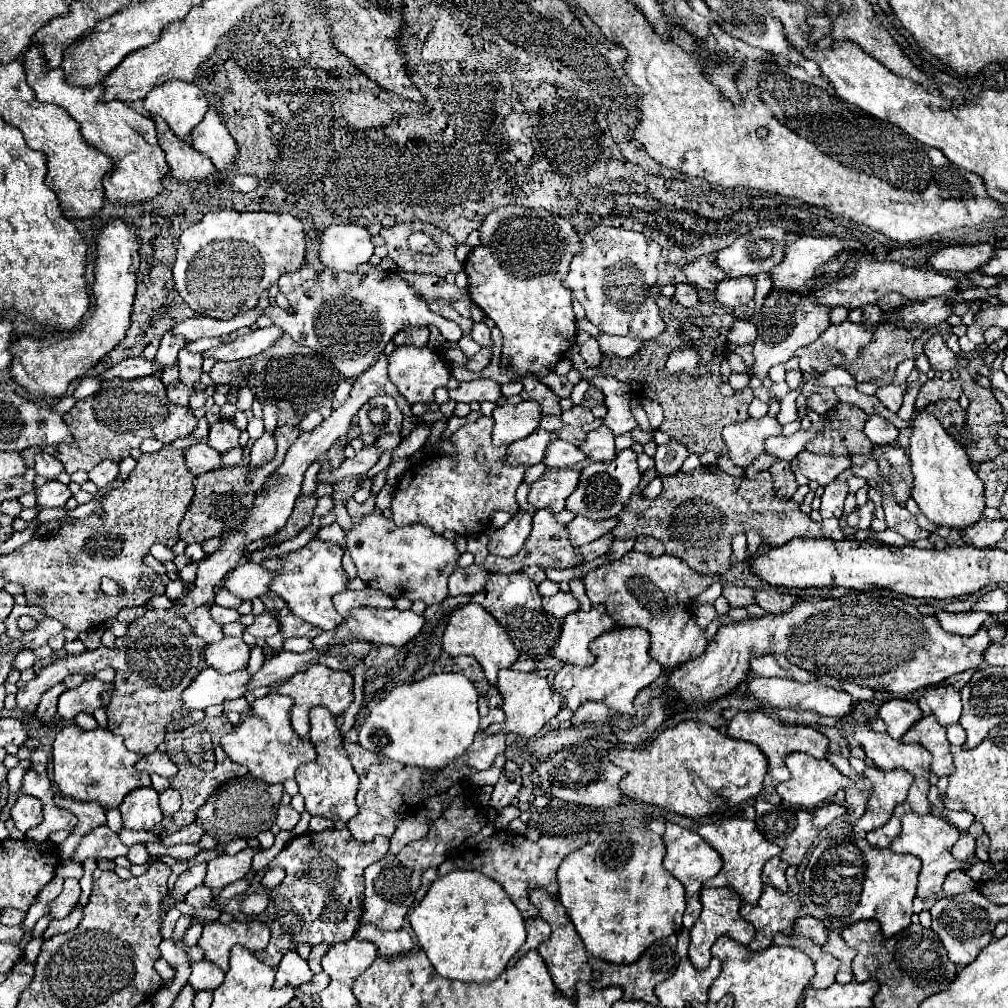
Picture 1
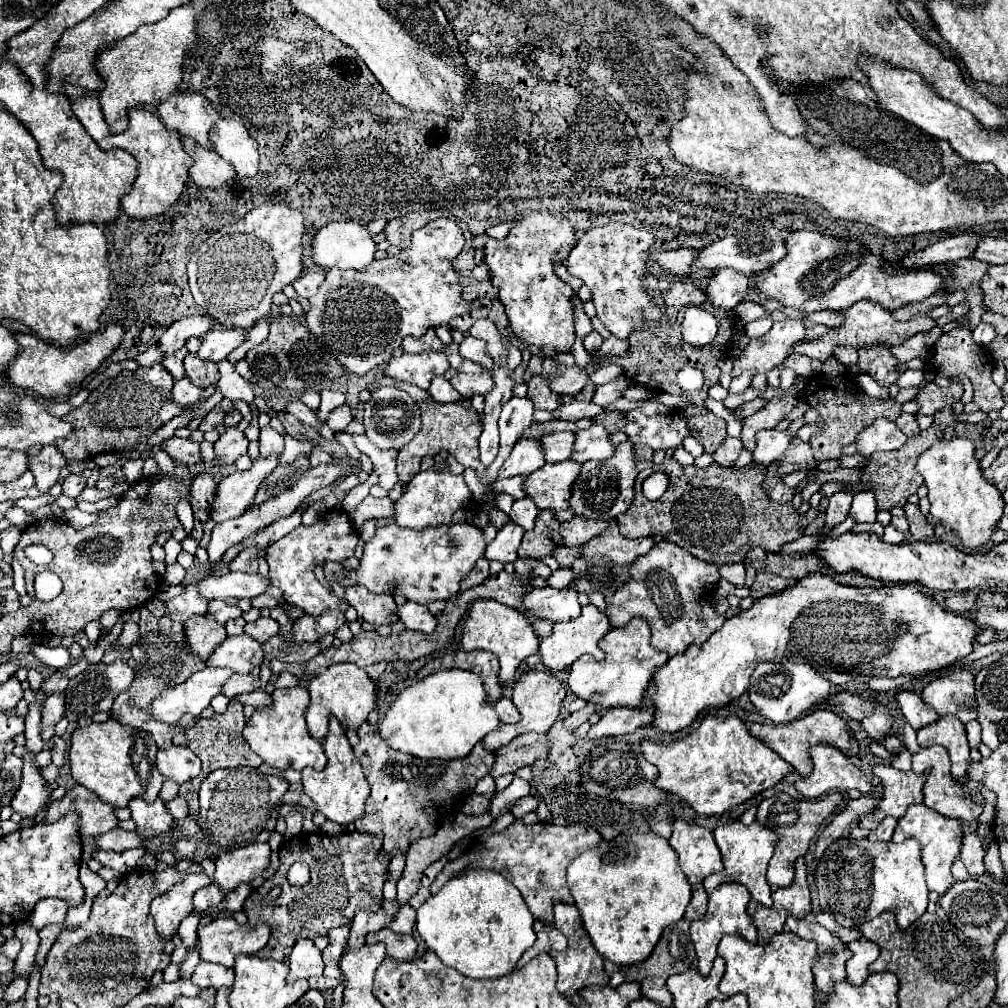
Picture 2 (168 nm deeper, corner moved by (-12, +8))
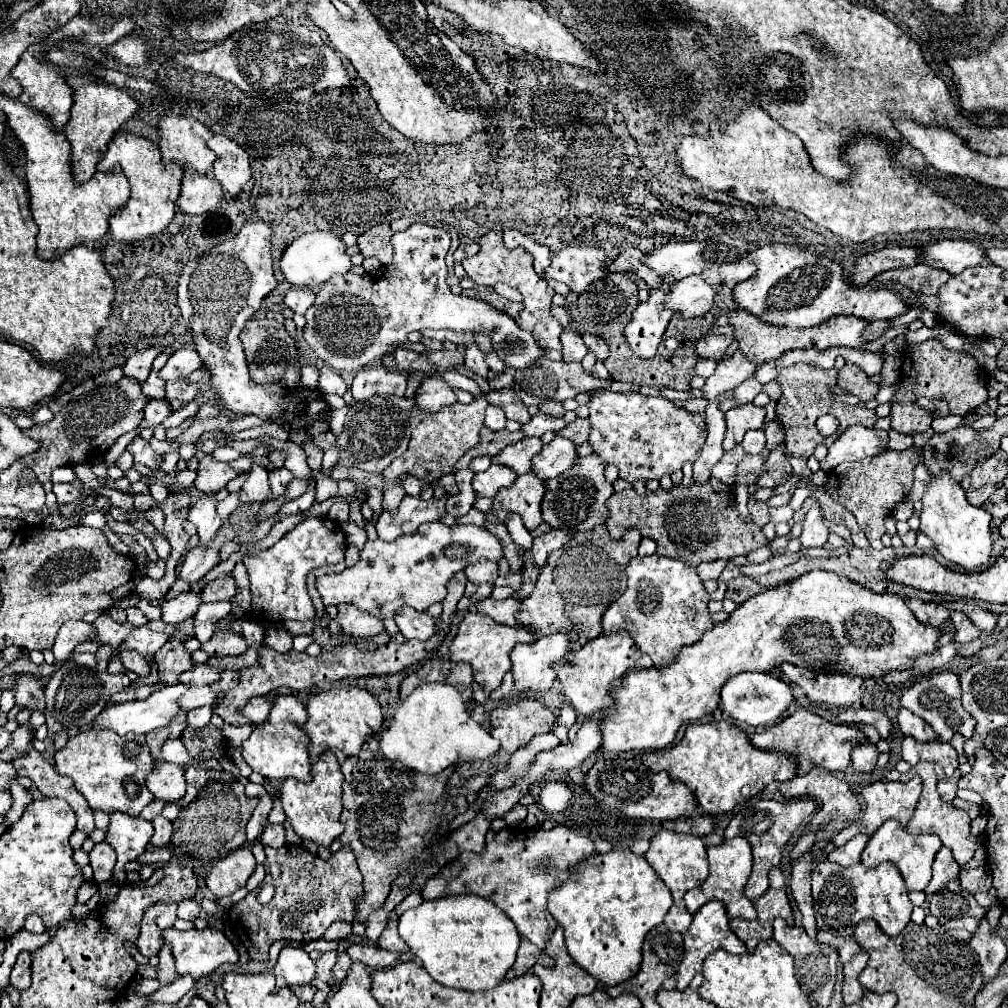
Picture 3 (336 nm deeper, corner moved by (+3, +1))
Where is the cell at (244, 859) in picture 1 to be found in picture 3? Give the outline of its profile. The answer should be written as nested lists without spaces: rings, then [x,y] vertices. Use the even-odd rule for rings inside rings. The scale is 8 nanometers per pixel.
[[[239,847],[233,853],[229,853],[227,857],[219,859],[209,869],[205,883],[211,889],[211,893],[217,895],[217,899],[227,897],[227,895],[235,893],[237,889],[245,887],[247,879],[255,871],[255,865],[257,865],[257,861],[255,861],[251,849]]]

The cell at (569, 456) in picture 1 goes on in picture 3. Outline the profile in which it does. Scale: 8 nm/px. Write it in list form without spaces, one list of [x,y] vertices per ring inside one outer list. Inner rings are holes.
[[[525,437],[523,441],[515,443],[515,445],[507,445],[501,453],[493,455],[493,463],[505,463],[509,467],[513,467],[513,471],[527,473],[533,467],[533,457],[537,453],[541,453],[541,449],[545,447],[545,443],[539,437]]]

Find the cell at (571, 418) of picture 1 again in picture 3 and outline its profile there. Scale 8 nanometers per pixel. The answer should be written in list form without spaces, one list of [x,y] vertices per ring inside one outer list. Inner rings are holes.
[[[537,413],[531,417],[531,421],[527,425],[521,427],[521,431],[525,435],[535,435],[541,437],[545,431],[559,431],[563,429],[567,423],[563,417],[553,417],[553,415],[545,415],[545,413]]]

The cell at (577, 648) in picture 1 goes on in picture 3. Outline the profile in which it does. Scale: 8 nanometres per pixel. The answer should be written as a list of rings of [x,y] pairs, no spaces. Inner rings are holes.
[[[569,631],[539,637],[535,643],[517,645],[511,651],[515,689],[519,697],[529,691],[547,691],[555,681],[555,663],[567,663],[571,653]]]

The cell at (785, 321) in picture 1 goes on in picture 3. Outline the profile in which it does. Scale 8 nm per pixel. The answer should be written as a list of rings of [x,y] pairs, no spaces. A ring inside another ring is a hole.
[[[735,351],[731,357],[721,359],[717,363],[715,373],[703,385],[703,397],[707,401],[711,401],[717,395],[721,395],[723,391],[739,387],[745,379],[755,375],[757,367],[759,365],[755,361],[749,361],[741,351]]]

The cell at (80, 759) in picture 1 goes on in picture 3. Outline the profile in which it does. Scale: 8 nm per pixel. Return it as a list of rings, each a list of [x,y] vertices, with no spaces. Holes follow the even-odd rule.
[[[81,731],[75,737],[69,737],[67,745],[55,753],[57,773],[73,779],[75,789],[87,799],[93,811],[103,813],[127,813],[137,817],[141,809],[151,803],[153,795],[145,787],[145,775],[153,769],[155,761],[149,755],[145,737],[125,735],[119,737],[113,731]]]

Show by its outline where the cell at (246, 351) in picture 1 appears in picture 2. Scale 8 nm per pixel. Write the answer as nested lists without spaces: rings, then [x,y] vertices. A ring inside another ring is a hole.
[[[222,328],[222,330],[208,330],[202,336],[200,350],[196,352],[202,360],[220,362],[224,360],[234,348],[244,342],[244,330],[240,328]]]

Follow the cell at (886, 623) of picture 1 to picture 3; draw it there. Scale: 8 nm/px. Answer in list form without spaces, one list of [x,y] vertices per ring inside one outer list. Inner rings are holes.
[[[809,571],[785,585],[753,595],[749,601],[739,605],[727,621],[705,631],[697,643],[683,647],[671,665],[665,665],[661,669],[633,669],[625,677],[617,679],[611,685],[615,711],[605,711],[601,725],[601,749],[611,753],[665,749],[675,739],[681,723],[701,719],[715,711],[719,705],[721,687],[733,675],[743,671],[769,673],[781,663],[789,661],[797,667],[809,667],[815,671],[835,671],[861,679],[877,679],[885,677],[891,671],[911,669],[915,665],[915,657],[935,653],[939,637],[941,629],[921,625],[903,597],[893,593],[871,593],[869,589],[851,583],[847,577],[835,573]]]

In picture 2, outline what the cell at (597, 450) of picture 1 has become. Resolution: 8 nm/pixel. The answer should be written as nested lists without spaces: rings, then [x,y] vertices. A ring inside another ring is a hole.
[[[594,424],[586,430],[578,430],[574,436],[576,444],[570,460],[578,464],[584,464],[588,460],[608,460],[614,452],[614,446],[608,440],[608,432],[600,424]]]

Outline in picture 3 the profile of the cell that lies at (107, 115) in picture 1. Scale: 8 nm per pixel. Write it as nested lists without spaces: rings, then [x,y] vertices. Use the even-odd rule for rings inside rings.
[[[119,133],[109,141],[109,149],[103,153],[103,159],[97,165],[99,171],[109,171],[113,167],[119,167],[127,175],[131,183],[131,197],[109,217],[111,237],[115,241],[143,241],[161,233],[175,215],[175,201],[179,197],[183,179],[181,165],[163,163],[159,147],[153,141],[135,133]]]

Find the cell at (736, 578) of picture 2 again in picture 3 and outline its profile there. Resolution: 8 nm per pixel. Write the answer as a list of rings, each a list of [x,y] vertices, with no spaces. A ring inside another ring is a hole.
[[[713,561],[713,563],[701,563],[697,567],[697,573],[699,573],[699,577],[703,581],[707,581],[707,579],[715,579],[717,581],[723,569],[725,569],[725,561]]]

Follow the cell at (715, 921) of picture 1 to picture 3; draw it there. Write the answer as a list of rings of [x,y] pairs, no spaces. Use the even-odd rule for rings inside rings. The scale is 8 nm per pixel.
[[[709,901],[705,903],[695,915],[693,915],[693,923],[691,927],[683,933],[683,947],[685,947],[685,955],[683,955],[683,961],[679,965],[679,971],[677,971],[677,989],[679,991],[685,991],[691,983],[691,979],[695,977],[695,973],[701,971],[703,967],[703,961],[709,953],[717,951],[717,949],[725,949],[729,953],[745,953],[745,945],[741,943],[741,939],[737,939],[737,935],[729,929],[729,915],[727,915],[727,909],[723,907],[721,901]]]

